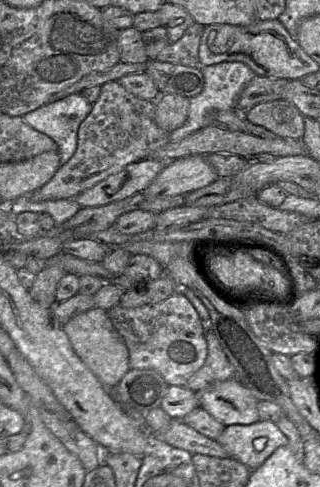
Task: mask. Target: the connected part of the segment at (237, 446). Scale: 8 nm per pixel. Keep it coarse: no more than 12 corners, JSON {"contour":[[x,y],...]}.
{"contour":[[276,423],[225,426],[216,441],[250,470],[288,438]]}

